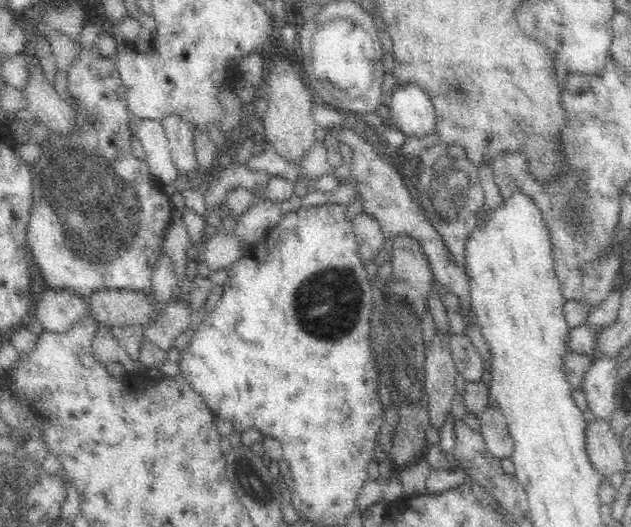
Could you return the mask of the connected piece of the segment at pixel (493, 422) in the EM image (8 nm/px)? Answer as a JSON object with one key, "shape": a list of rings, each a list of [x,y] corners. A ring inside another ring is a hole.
{"shape":[[[493,409],[484,413],[480,418],[480,426],[488,454],[500,460],[510,458],[513,453],[513,442],[501,411]]]}

